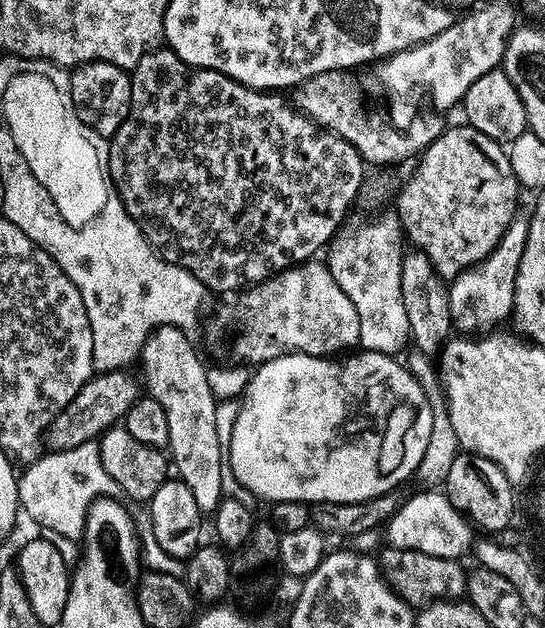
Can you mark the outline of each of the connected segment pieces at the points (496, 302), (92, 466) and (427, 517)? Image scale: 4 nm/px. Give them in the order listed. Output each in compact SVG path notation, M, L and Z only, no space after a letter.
M516 215L510 222L506 234L502 234L494 251L482 262L470 266L465 272L458 273L447 285L450 318L457 333L480 334L503 325L500 323L511 317L514 282L518 276L518 262L522 262L522 250L526 250L528 221L527 215Z
M94 440L74 446L74 450L45 451L25 468L28 469L21 471L16 481L23 515L28 515L34 523L41 524L48 531L45 533L61 541L79 541L83 537L86 514L95 500L101 496L116 498L121 495L114 478L106 474L106 466L100 457L100 445Z
M420 490L417 496L403 501L400 509L387 520L386 540L393 548L418 550L422 554L434 554L434 558L460 560L474 548L474 528L471 523L449 502L440 490Z

